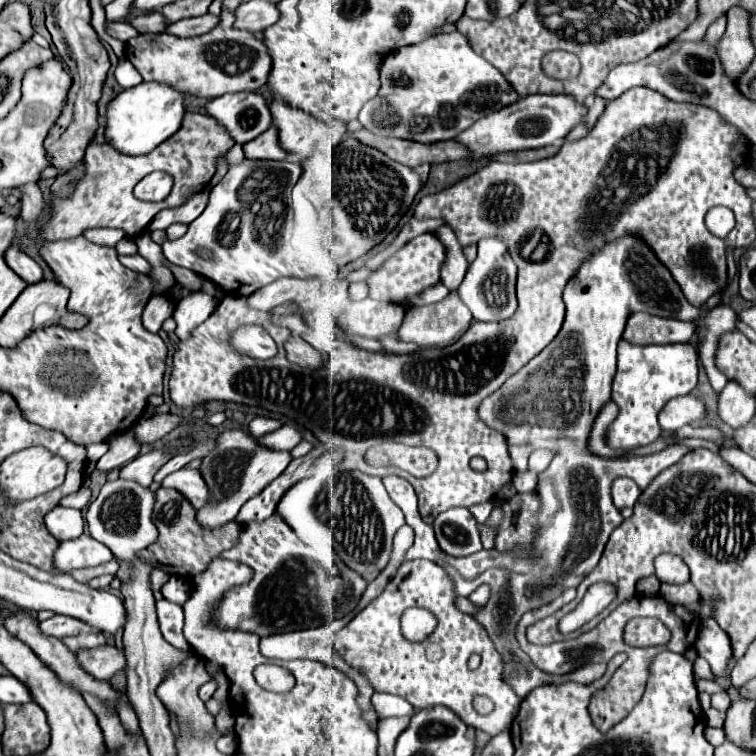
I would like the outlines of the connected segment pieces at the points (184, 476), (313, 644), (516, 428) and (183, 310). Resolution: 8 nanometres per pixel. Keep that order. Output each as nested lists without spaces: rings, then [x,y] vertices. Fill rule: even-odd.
[[[180,469],[170,473],[162,481],[162,487],[178,489],[194,505],[194,509],[202,509],[206,507],[206,501],[210,501],[210,491],[206,489],[206,481],[202,481],[198,469]]]
[[[322,625],[316,629],[304,629],[284,635],[270,635],[260,639],[260,653],[270,659],[314,659],[326,665],[334,665],[334,629],[332,625]]]
[[[626,235],[606,243],[596,251],[590,251],[578,273],[566,285],[564,303],[566,319],[556,339],[478,407],[478,417],[490,425],[490,429],[498,429],[506,437],[514,469],[526,471],[532,449],[560,449],[550,467],[538,477],[542,511],[538,515],[538,537],[534,541],[534,553],[540,553],[536,565],[530,565],[530,561],[524,559],[524,551],[520,547],[516,553],[482,549],[476,553],[476,557],[458,559],[442,553],[432,526],[426,524],[420,516],[418,498],[412,485],[397,475],[382,478],[391,499],[406,515],[406,523],[416,533],[414,545],[404,555],[406,561],[418,557],[440,565],[452,577],[456,593],[460,595],[470,595],[482,583],[492,587],[492,597],[484,605],[484,611],[476,613],[474,619],[486,627],[496,651],[502,655],[504,679],[512,685],[518,697],[526,697],[532,689],[552,683],[560,685],[574,681],[588,685],[604,675],[606,665],[602,663],[586,665],[584,669],[578,669],[570,675],[548,675],[538,671],[532,667],[528,655],[514,639],[516,621],[528,609],[550,603],[564,589],[578,587],[580,581],[598,565],[610,533],[622,525],[622,515],[618,509],[632,509],[650,481],[689,452],[684,445],[672,445],[650,457],[634,457],[626,461],[606,461],[588,453],[588,449],[592,449],[596,455],[624,453],[610,451],[606,447],[606,429],[618,415],[618,407],[610,399],[610,385],[616,373],[616,347],[624,333],[628,315],[634,311],[646,311],[658,317],[694,321],[700,325],[700,351],[706,355],[706,371],[716,367],[712,363],[716,359],[720,337],[728,331],[734,331],[734,311],[730,307],[714,307],[710,313],[700,313],[700,309],[690,305],[682,295],[680,285],[668,273],[666,265],[658,261],[656,253],[652,253],[646,241],[642,241],[638,235]],[[596,415],[598,419],[594,419]],[[614,477],[620,478],[612,483]],[[627,477],[636,479],[636,483]]]
[[[194,291],[192,295],[184,297],[172,313],[174,321],[178,323],[178,327],[176,327],[178,339],[180,337],[186,339],[196,325],[200,325],[208,315],[212,315],[214,309],[216,309],[216,299],[212,299],[206,293]]]

